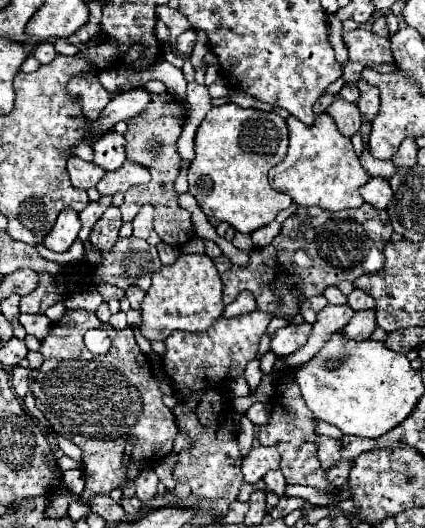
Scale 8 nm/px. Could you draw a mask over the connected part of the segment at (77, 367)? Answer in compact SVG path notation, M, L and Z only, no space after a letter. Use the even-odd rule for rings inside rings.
M75 309L67 311L57 323L53 323L49 335L41 341L41 355L43 365L29 373L29 389L35 395L37 409L45 415L51 429L63 437L73 441L83 451L83 469L85 469L85 491L81 499L89 503L97 495L109 495L113 489L121 487L123 481L127 481L129 463L147 463L153 461L159 463L165 455L173 451L173 439L177 435L175 417L169 407L161 401L161 387L159 381L153 377L147 357L137 351L139 345L133 337L133 329L127 327L123 331L113 331L109 323L101 323L95 313ZM91 327L99 327L109 331L111 337L111 349L105 355L93 355L85 343L83 337ZM127 439L135 439L135 447L131 449L131 455L125 455Z

